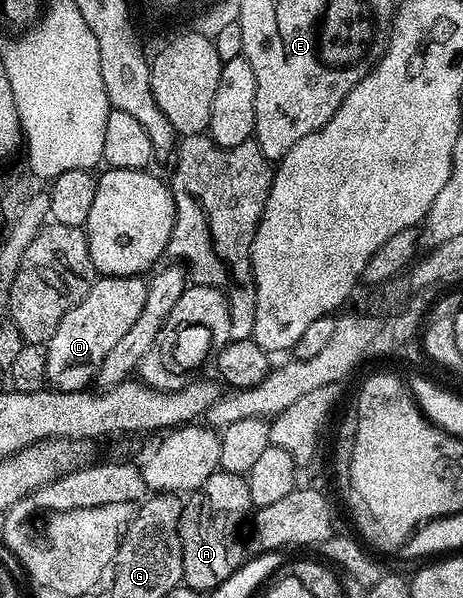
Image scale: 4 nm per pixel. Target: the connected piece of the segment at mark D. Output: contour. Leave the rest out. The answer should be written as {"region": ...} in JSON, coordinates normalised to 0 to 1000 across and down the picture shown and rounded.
{"region":[[[289,458],[210,463],[181,500],[151,515],[143,528],[134,528],[134,542],[125,542],[117,562],[108,562],[99,575],[102,644],[134,656],[188,654],[205,640],[212,615],[220,615],[220,602],[229,602],[229,594],[246,584],[246,575],[255,575],[255,569],[263,569],[272,555],[281,555],[289,535],[298,535],[317,487],[317,470]]]}

